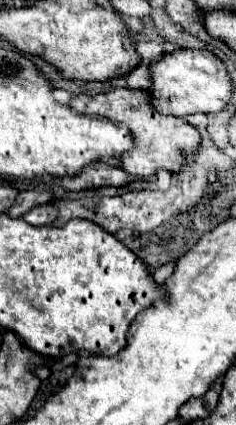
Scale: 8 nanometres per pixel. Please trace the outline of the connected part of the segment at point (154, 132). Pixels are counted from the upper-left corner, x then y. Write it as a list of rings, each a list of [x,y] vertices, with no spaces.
[[[115,87],[107,93],[99,95],[77,95],[71,103],[71,107],[79,109],[81,113],[89,115],[101,115],[111,121],[119,121],[131,129],[135,135],[135,149],[127,155],[121,155],[121,165],[131,175],[139,177],[155,177],[159,169],[165,169],[169,173],[179,173],[187,165],[185,153],[195,153],[201,147],[201,133],[197,127],[187,123],[185,119],[163,115],[153,107],[153,95],[147,89],[129,89],[129,87]]]

